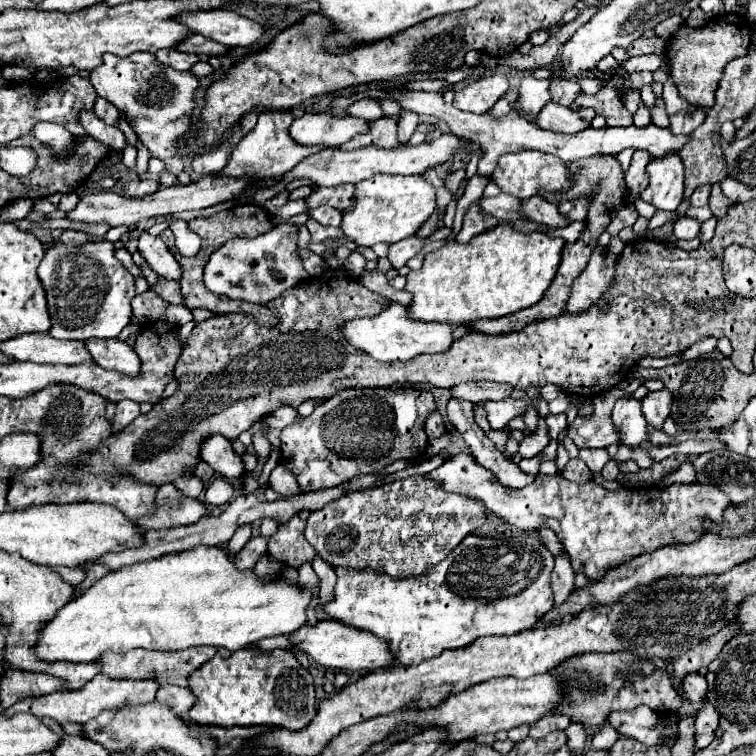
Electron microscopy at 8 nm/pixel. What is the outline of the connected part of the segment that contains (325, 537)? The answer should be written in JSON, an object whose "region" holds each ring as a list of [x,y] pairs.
{"region":[[[416,475],[368,491],[348,493],[336,501],[326,503],[322,509],[310,513],[304,537],[332,567],[372,569],[394,579],[406,579],[422,575],[428,567],[440,563],[468,533],[474,533],[478,527],[482,527],[482,523],[486,521],[486,513],[474,513],[474,505],[476,503],[468,505],[468,501],[464,501],[464,497],[460,497],[458,493],[444,491],[440,483]]]}

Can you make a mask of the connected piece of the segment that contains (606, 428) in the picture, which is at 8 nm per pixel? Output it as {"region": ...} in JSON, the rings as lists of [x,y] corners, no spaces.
{"region":[[[636,379],[630,382],[629,386],[623,391],[614,387],[614,389],[604,391],[604,395],[598,395],[594,399],[592,417],[576,417],[576,421],[568,425],[566,437],[572,439],[576,447],[596,449],[596,447],[614,445],[616,443],[616,429],[612,427],[610,411],[612,411],[618,397],[633,393],[644,382],[643,379]]]}

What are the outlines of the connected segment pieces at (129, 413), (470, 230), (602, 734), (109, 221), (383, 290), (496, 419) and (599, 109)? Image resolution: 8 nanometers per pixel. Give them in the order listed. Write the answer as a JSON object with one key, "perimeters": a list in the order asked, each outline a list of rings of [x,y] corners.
{"perimeters":[[[[120,401],[120,403],[116,403],[116,417],[112,421],[114,431],[124,429],[138,415],[140,415],[140,403],[136,403],[136,401]]],[[[474,203],[474,205],[470,205],[470,209],[466,211],[466,215],[464,215],[464,225],[462,225],[460,233],[454,237],[454,241],[456,241],[456,243],[468,243],[472,237],[494,229],[498,223],[500,223],[498,219],[492,219],[492,215],[484,215],[484,213],[480,211],[478,203]]],[[[604,723],[604,727],[600,727],[600,731],[596,733],[596,739],[594,739],[594,749],[610,749],[616,739],[620,737],[620,733],[616,729],[612,729],[608,723]]],[[[206,175],[196,183],[190,185],[172,185],[172,187],[160,187],[156,193],[140,197],[140,199],[132,199],[132,197],[124,197],[112,191],[96,191],[96,193],[88,193],[84,197],[80,197],[78,205],[66,213],[66,219],[74,221],[74,223],[106,223],[110,227],[118,227],[118,225],[134,225],[134,223],[142,223],[150,217],[158,217],[158,215],[168,215],[168,213],[180,213],[186,209],[204,209],[228,199],[234,199],[240,189],[244,191],[244,187],[248,185],[248,179],[228,179],[228,177],[216,177],[216,175]]],[[[378,269],[376,271],[362,271],[360,275],[360,283],[364,287],[368,287],[370,291],[376,291],[384,297],[388,297],[390,301],[396,301],[400,305],[408,305],[410,303],[410,297],[406,295],[406,291],[396,291],[394,287],[388,285],[388,279],[384,277],[384,273],[380,273]]],[[[504,399],[504,401],[480,401],[476,403],[486,409],[492,429],[504,429],[508,421],[524,413],[524,407],[534,407],[530,399]]],[[[602,87],[596,95],[580,93],[574,101],[576,105],[592,107],[596,115],[602,115],[606,119],[606,127],[620,127],[620,125],[632,125],[632,113],[624,107],[622,93],[616,87]]]]}

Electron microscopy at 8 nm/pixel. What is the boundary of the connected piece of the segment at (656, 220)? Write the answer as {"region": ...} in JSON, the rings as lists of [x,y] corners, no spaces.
{"region":[[[657,210],[654,213],[654,217],[648,221],[648,229],[652,231],[652,229],[656,229],[662,225],[662,223],[667,223],[669,221],[672,221],[676,218],[676,212],[672,211],[663,211],[663,210]]]}

